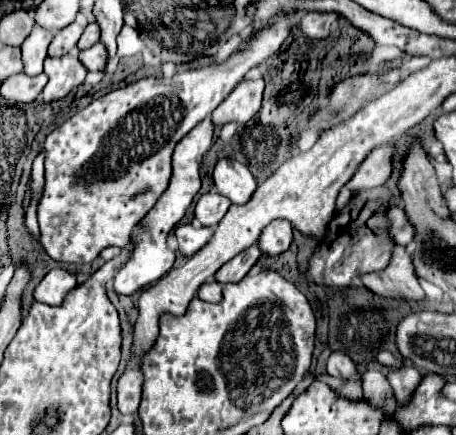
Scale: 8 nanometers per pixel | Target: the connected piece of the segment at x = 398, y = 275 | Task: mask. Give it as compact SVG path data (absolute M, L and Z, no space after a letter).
M395 247L393 259L385 271L369 273L361 277L361 283L381 295L391 299L411 299L411 301L423 301L425 291L419 285L417 273L411 263L411 255L405 251L405 247Z

